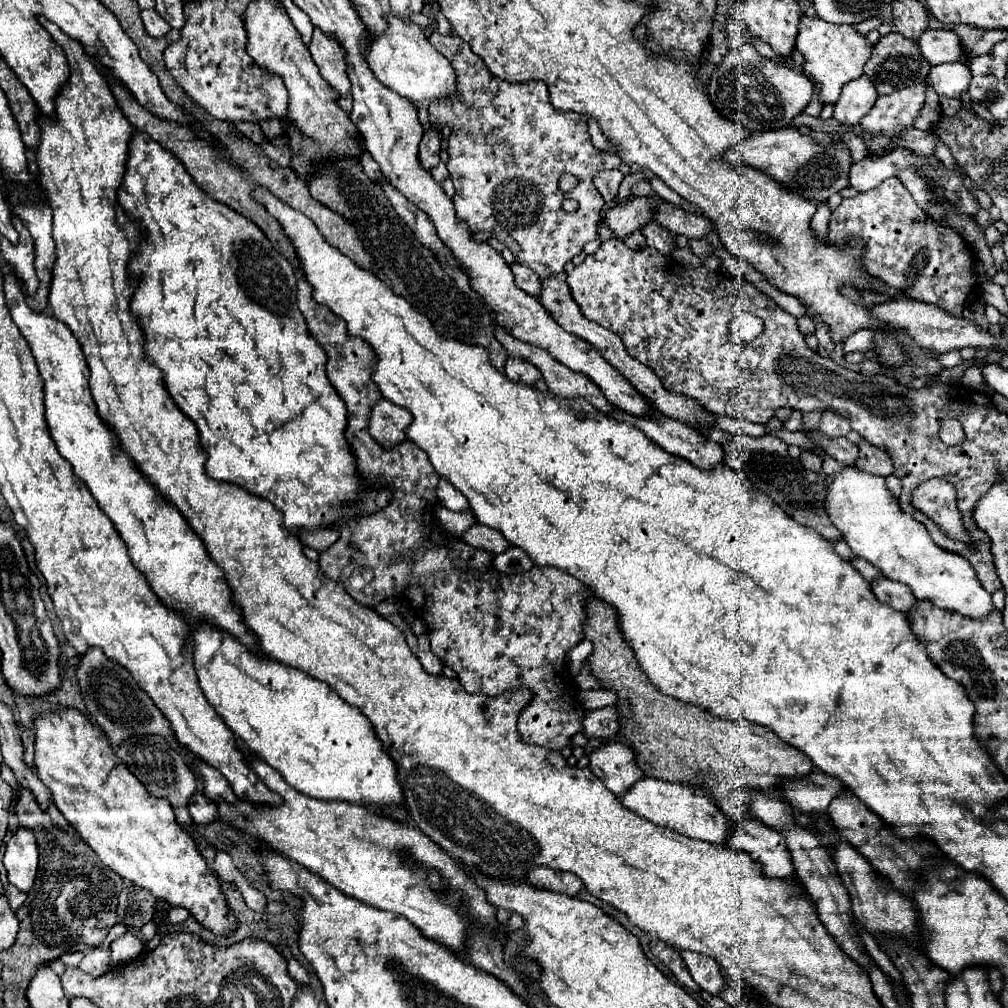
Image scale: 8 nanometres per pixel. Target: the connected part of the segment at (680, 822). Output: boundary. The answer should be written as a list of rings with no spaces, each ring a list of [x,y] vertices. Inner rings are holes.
[[[643,776],[641,780],[637,780],[635,786],[631,786],[623,796],[619,796],[619,802],[641,818],[655,822],[657,826],[665,826],[679,834],[707,840],[713,844],[725,844],[727,836],[733,830],[733,824],[727,820],[727,816],[723,816],[723,812],[719,812],[719,808],[711,804],[711,796],[703,796],[703,792],[691,792],[691,788],[683,788],[683,784],[651,780],[651,776]]]

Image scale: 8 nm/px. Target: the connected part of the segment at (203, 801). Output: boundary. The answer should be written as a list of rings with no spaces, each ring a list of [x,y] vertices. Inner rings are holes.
[[[195,792],[189,800],[189,814],[197,826],[207,826],[215,820],[217,806],[211,800],[207,800],[201,792]]]

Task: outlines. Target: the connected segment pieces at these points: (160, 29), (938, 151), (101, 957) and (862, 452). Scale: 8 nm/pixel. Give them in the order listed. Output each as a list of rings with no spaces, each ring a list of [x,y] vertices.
[[[143,10],[141,12],[141,20],[143,20],[149,36],[161,38],[161,36],[165,36],[171,30],[171,26],[155,10]]]
[[[943,142],[937,144],[937,148],[935,148],[935,156],[947,166],[947,170],[955,170],[955,168],[957,168],[957,162],[955,162],[953,154],[949,152],[949,148],[947,148]]]
[[[95,948],[91,950],[79,964],[79,968],[91,976],[101,976],[111,970],[111,960],[109,960],[109,950],[107,948]]]
[[[859,440],[857,446],[859,446],[859,460],[855,464],[857,468],[867,470],[871,474],[879,474],[879,476],[893,474],[893,464],[887,452],[883,452],[881,448],[875,448],[867,440]]]

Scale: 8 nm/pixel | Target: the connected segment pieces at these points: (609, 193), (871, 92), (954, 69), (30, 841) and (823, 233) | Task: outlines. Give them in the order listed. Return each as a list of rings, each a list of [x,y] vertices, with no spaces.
[[[601,170],[593,176],[593,184],[599,190],[599,194],[603,196],[603,200],[613,200],[617,196],[619,184],[623,180],[623,172],[621,170]]]
[[[865,76],[857,78],[857,80],[851,80],[843,88],[839,100],[835,102],[833,118],[837,122],[841,122],[841,126],[853,128],[871,110],[875,100],[877,100],[875,86]]]
[[[963,62],[939,64],[939,66],[931,68],[927,82],[933,86],[933,90],[939,96],[961,98],[961,94],[967,92],[967,88],[969,88],[971,72],[969,72],[969,66]]]
[[[23,826],[15,830],[13,838],[7,842],[3,866],[13,886],[17,886],[21,892],[31,890],[39,868],[39,848],[35,844],[35,836],[31,830]]]
[[[819,204],[817,206],[817,212],[813,216],[813,222],[811,222],[811,230],[815,234],[815,238],[819,238],[821,242],[827,240],[827,224],[829,224],[829,216],[831,216],[831,210],[827,208],[827,204]]]

